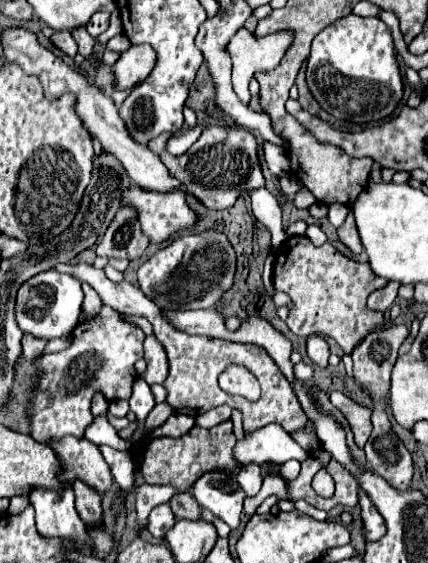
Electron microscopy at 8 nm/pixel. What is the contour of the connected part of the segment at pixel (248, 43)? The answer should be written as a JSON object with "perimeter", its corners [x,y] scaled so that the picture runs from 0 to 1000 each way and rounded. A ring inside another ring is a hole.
{"perimeter":[[[563,50],[530,78],[544,114],[544,160],[563,181],[582,185],[582,142],[596,128],[633,128],[675,85],[675,57],[596,67],[582,53]]]}

